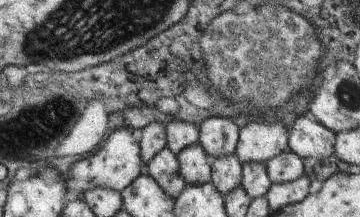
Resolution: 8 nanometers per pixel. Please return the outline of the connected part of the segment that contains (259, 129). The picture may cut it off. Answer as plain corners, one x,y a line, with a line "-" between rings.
273,115
250,121
239,129
236,157
244,163
266,163
278,157
289,145
289,131

